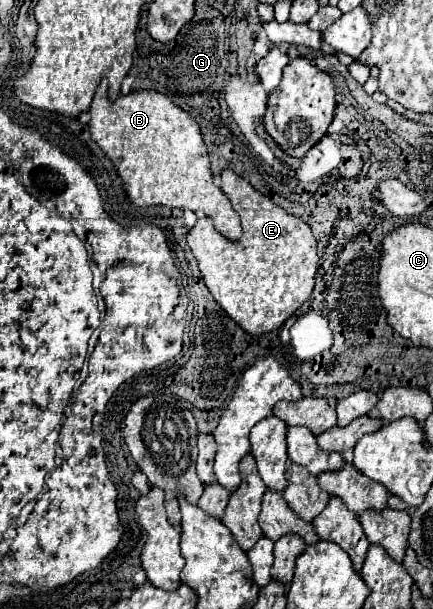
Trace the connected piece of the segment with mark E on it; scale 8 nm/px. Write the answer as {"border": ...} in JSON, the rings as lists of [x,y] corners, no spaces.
{"border":[[[232,169],[222,171],[220,187],[232,199],[242,219],[242,237],[230,241],[216,233],[212,221],[198,219],[188,231],[188,247],[198,261],[202,279],[212,297],[242,329],[252,335],[276,331],[296,313],[314,289],[314,275],[318,269],[316,239],[308,223],[274,205]]]}

